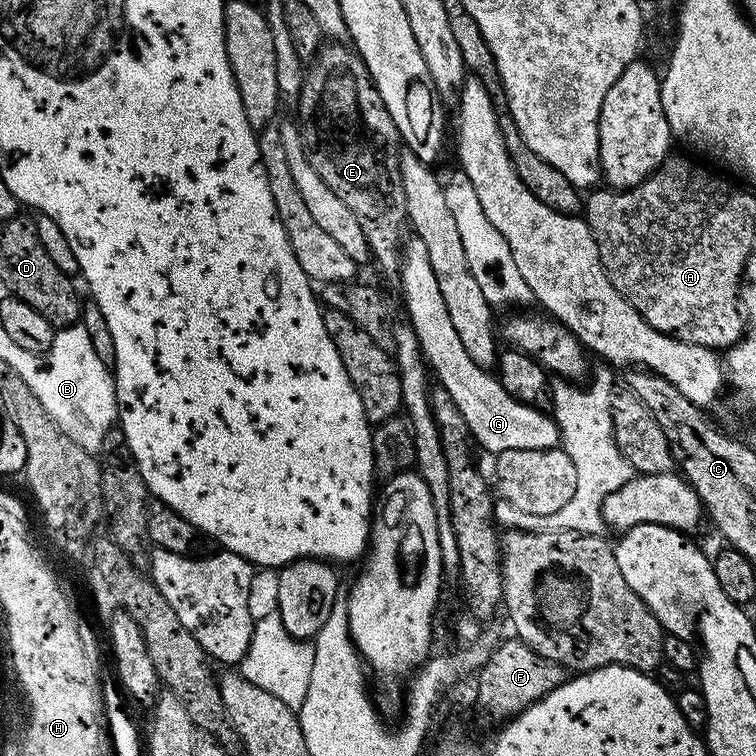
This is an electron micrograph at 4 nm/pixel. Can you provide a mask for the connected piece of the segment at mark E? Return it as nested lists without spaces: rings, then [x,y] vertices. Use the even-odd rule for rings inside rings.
[[[340,42],[325,43],[315,62],[307,65],[304,86],[298,97],[300,137],[310,166],[318,170],[318,178],[322,178],[322,182],[326,182],[326,186],[330,186],[330,190],[334,190],[334,194],[338,194],[338,198],[354,210],[354,218],[358,218],[358,226],[362,226],[371,259],[376,260],[392,282],[396,282],[400,279],[400,257],[409,227],[406,190],[402,186],[400,173],[402,144],[368,68],[351,47],[344,46]]]

